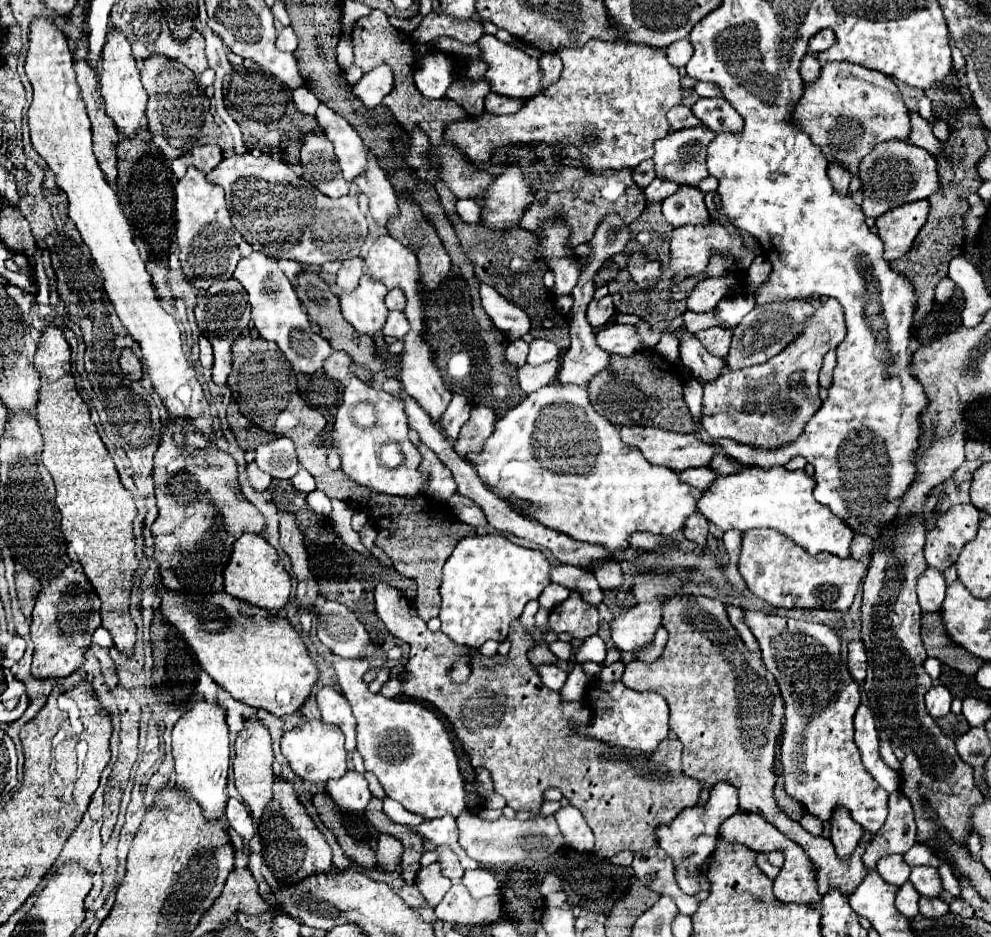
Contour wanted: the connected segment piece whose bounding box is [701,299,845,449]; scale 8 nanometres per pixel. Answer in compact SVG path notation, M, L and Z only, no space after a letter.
M827 299L813 317L807 319L801 335L791 341L779 355L767 363L745 367L739 371L725 371L721 379L705 385L703 395L703 429L709 439L731 439L735 443L777 449L793 443L807 421L819 411L819 369L823 355L835 349L845 339L843 311L837 299Z

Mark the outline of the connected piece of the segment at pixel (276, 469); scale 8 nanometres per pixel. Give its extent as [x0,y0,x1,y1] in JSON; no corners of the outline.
[255,437,299,479]

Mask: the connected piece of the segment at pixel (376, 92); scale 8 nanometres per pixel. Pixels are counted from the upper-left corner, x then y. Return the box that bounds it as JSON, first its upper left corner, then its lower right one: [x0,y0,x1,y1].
[353,63,393,107]

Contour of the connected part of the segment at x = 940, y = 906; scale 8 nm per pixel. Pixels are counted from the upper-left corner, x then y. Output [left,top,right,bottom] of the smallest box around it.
[919,897,949,917]

